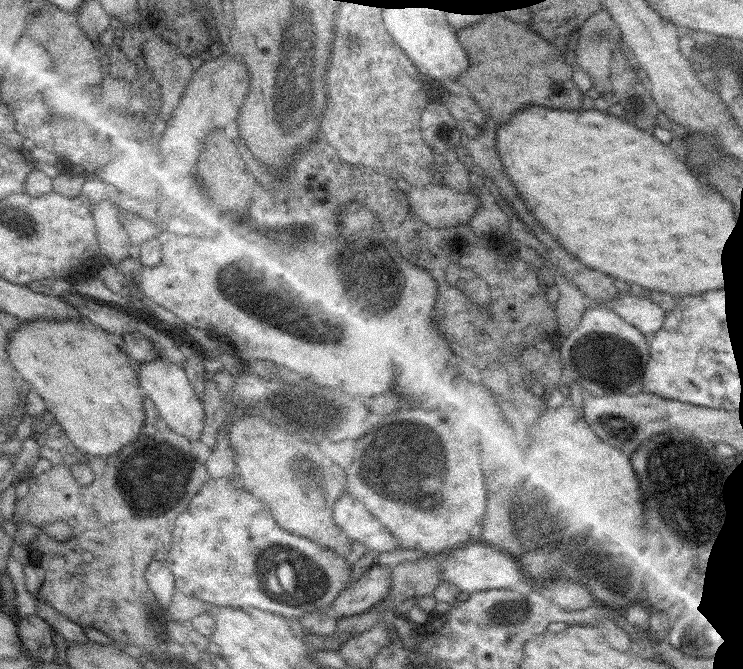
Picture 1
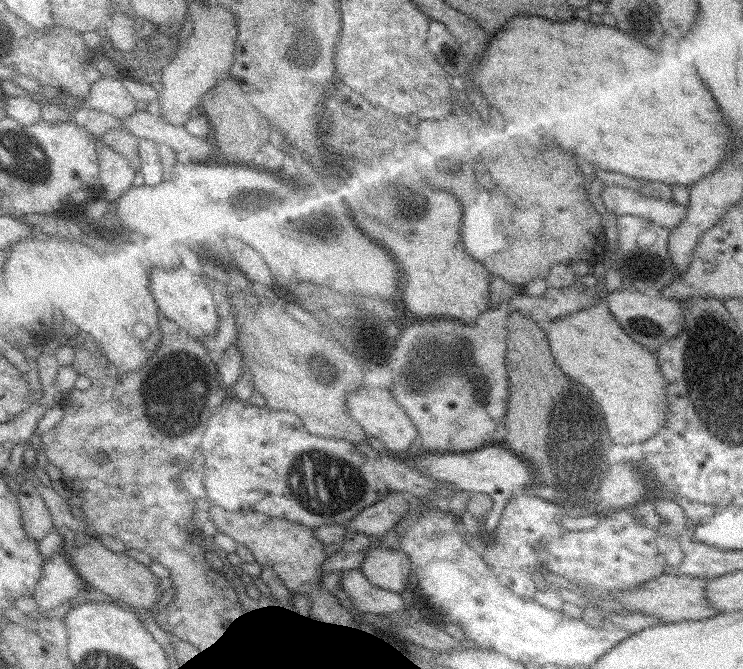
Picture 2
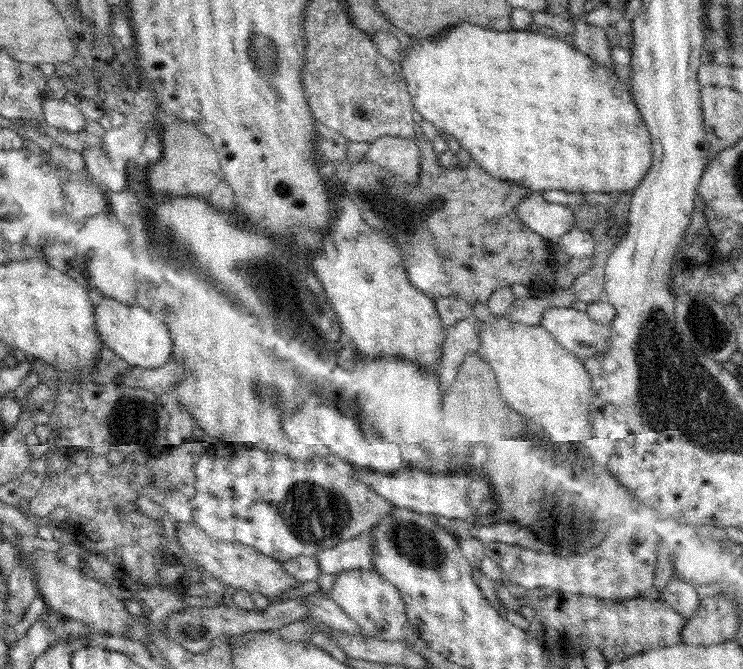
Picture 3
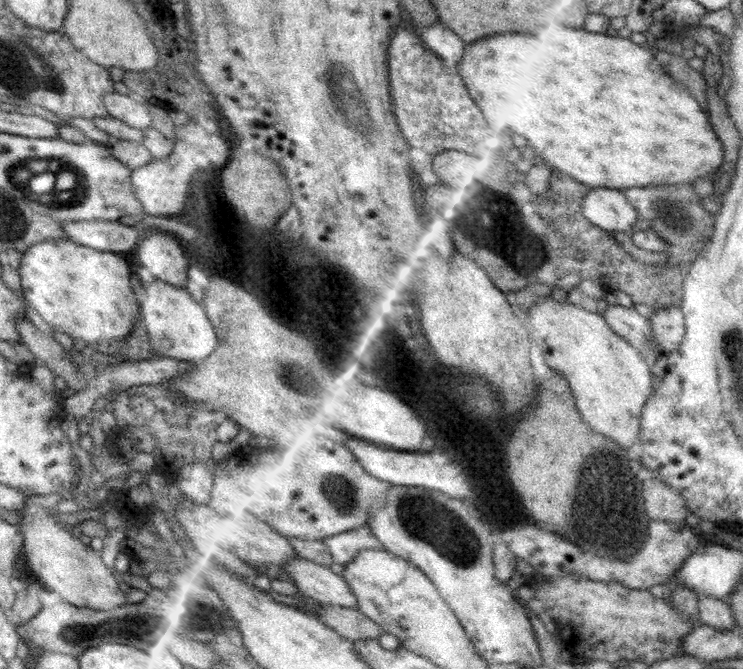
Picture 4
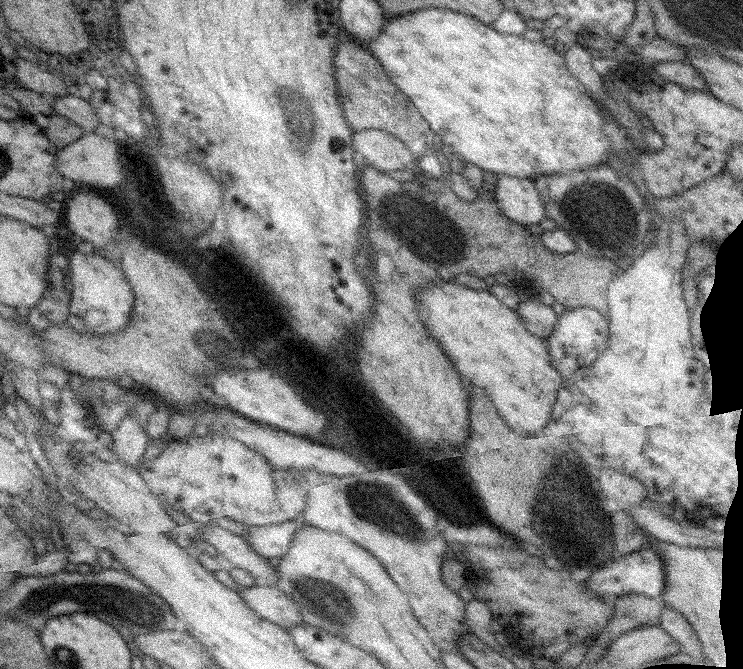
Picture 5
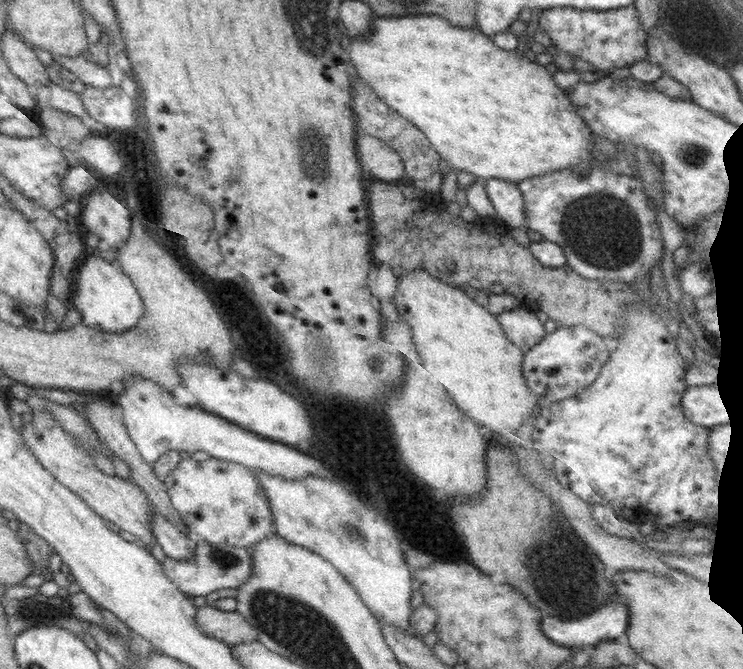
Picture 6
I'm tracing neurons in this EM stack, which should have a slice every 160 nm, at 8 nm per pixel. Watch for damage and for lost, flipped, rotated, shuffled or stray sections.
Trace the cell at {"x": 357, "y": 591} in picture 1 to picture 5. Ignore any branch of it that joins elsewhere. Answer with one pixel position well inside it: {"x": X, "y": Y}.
{"x": 268, "y": 540}

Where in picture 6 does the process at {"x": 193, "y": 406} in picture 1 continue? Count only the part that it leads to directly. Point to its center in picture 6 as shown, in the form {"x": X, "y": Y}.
{"x": 105, "y": 300}

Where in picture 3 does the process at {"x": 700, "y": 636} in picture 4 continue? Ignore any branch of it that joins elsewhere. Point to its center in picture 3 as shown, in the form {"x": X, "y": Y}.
{"x": 715, "y": 623}

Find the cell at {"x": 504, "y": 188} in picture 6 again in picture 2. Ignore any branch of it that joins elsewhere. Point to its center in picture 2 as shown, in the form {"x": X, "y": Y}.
{"x": 621, "y": 200}

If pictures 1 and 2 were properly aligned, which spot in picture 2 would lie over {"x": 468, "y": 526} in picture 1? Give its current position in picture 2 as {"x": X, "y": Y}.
{"x": 500, "y": 429}

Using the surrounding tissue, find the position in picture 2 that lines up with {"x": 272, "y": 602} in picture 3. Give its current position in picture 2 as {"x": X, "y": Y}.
{"x": 277, "y": 565}

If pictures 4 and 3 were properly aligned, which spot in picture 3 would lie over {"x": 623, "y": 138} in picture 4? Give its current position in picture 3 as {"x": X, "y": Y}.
{"x": 539, "y": 135}

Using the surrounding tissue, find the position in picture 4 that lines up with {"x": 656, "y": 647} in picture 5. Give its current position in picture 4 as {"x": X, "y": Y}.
{"x": 703, "y": 654}

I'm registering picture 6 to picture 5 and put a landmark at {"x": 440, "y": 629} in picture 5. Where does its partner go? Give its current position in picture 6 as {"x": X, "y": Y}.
{"x": 418, "y": 662}

